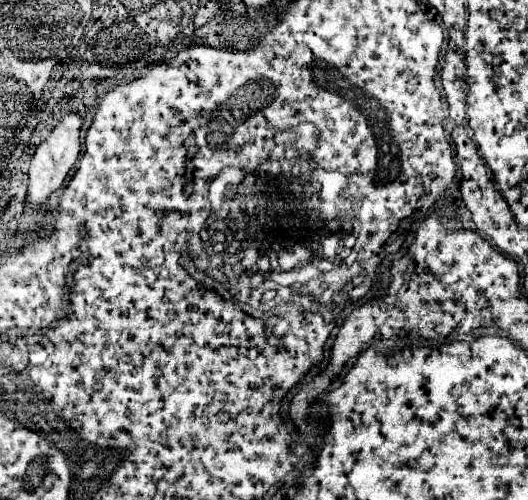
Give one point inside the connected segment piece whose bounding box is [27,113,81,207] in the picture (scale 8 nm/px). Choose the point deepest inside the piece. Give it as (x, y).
(54, 158)

